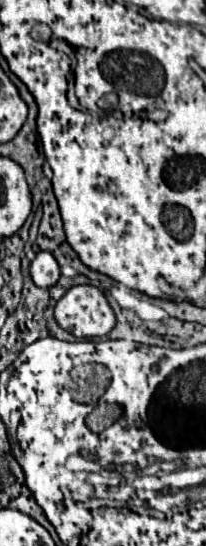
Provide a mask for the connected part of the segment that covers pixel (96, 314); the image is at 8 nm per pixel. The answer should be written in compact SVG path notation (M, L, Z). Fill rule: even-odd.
M71 287L55 305L61 329L75 337L105 337L115 327L115 315L97 287Z

